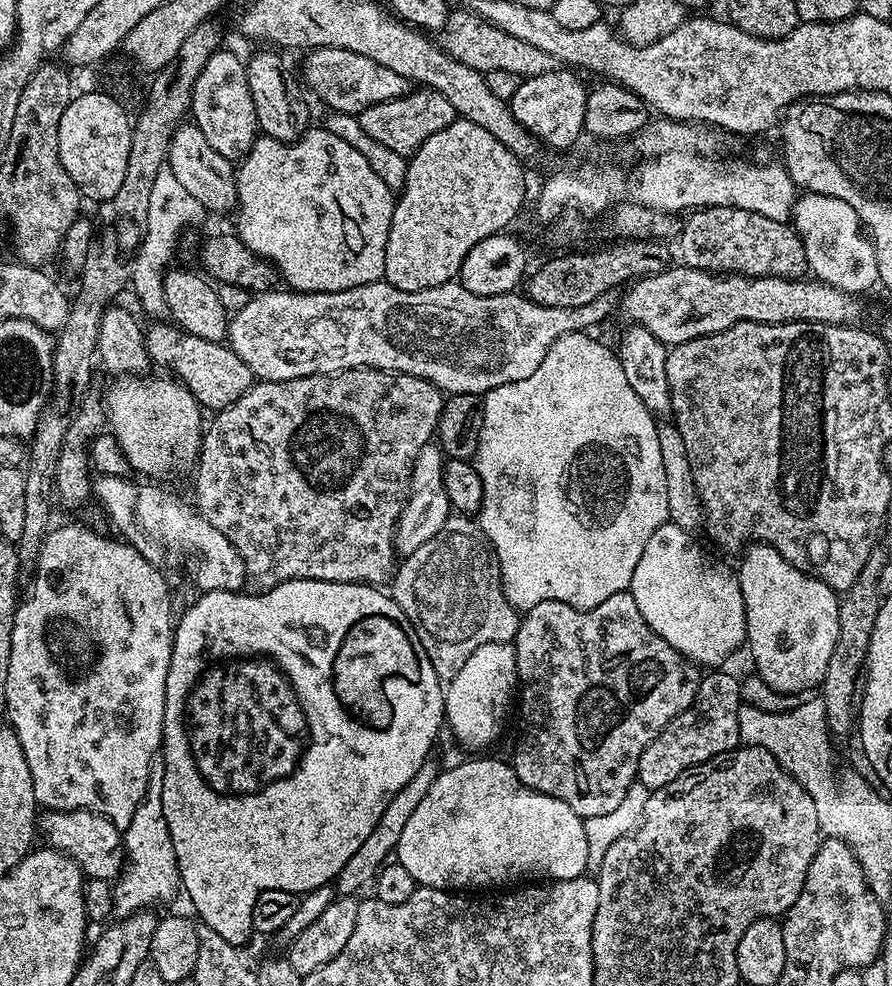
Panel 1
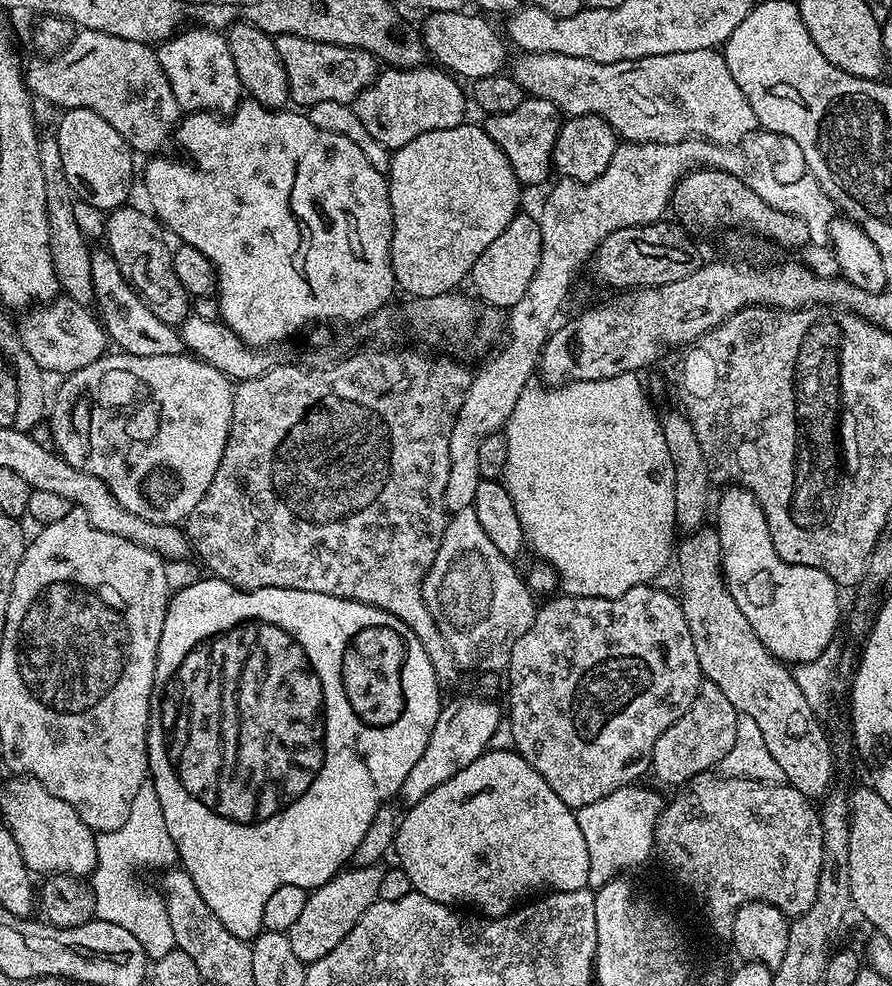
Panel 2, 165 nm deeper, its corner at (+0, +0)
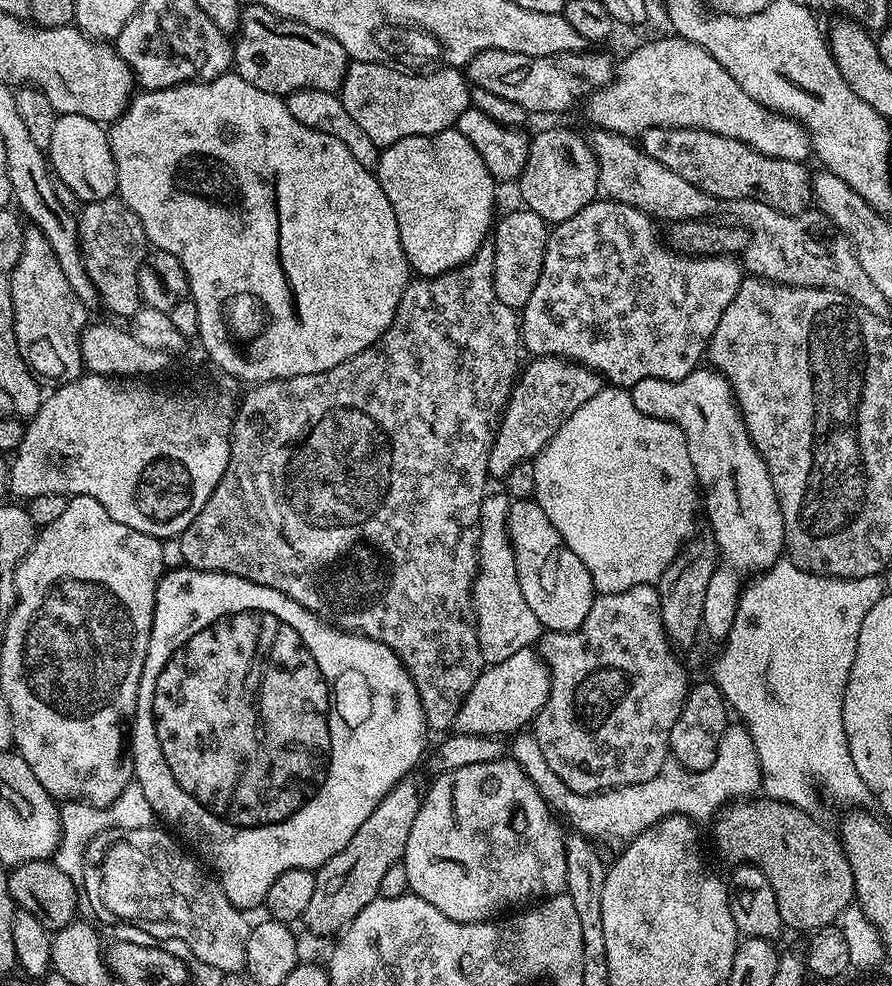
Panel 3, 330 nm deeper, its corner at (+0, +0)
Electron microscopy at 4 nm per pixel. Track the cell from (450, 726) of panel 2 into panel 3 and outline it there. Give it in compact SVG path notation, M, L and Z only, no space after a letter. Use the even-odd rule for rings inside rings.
M532 646L518 650L506 662L488 664L480 673L474 690L470 690L456 715L455 731L462 735L511 737L535 721L542 706L546 706L551 689L552 673L539 651Z

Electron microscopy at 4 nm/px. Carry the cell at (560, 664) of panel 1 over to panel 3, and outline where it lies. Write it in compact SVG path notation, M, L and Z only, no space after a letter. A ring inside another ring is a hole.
M651 584L634 586L630 590L621 592L605 592L597 595L595 602L590 606L590 614L586 614L586 622L573 632L545 631L538 641L540 657L544 659L552 673L552 689L548 695L546 706L537 714L530 732L535 736L542 755L546 758L549 770L560 780L567 790L585 794L603 794L614 788L634 786L638 782L646 782L657 776L662 766L670 758L670 730L674 730L674 722L678 722L678 714L682 714L684 699L688 696L690 679L684 673L684 664L679 660L677 649L668 641L666 630L662 626L662 610L660 609L660 589Z

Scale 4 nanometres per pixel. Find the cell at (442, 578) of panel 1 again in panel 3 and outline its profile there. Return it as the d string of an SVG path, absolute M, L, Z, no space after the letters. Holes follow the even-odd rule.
M504 492L485 495L480 511L480 566L472 583L472 608L476 612L476 629L480 649L488 664L506 662L510 654L535 645L542 635L534 610L522 598L518 584L518 566L512 543L508 537L508 506L510 496Z

